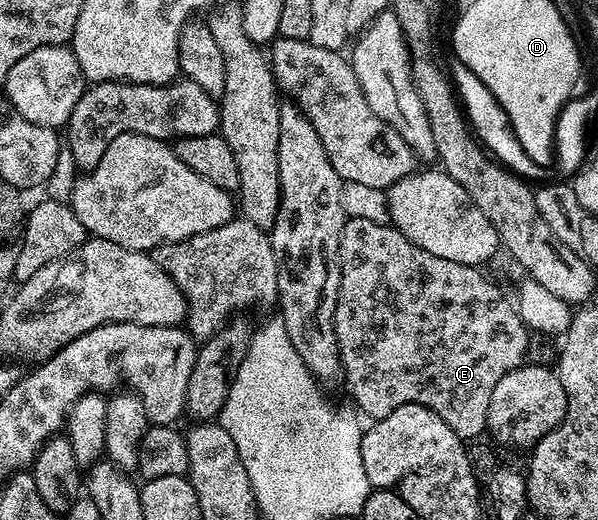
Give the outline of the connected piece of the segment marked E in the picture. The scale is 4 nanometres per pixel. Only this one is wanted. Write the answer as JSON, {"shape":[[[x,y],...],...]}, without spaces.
{"shape":[[[351,217],[344,223],[344,231],[340,235],[340,251],[338,262],[342,268],[342,278],[338,288],[338,302],[334,312],[334,330],[336,343],[342,360],[342,372],[345,384],[350,384],[350,393],[354,401],[370,416],[370,419],[387,417],[396,411],[396,407],[404,407],[408,403],[416,403],[436,411],[452,431],[463,439],[478,439],[487,432],[488,403],[492,403],[492,387],[508,375],[508,371],[517,369],[527,360],[526,348],[530,345],[531,334],[522,316],[518,314],[513,304],[506,302],[506,297],[482,274],[481,268],[464,263],[452,263],[452,259],[440,259],[440,255],[432,255],[424,251],[424,247],[416,247],[416,243],[409,241],[400,230],[387,223],[372,223],[372,219],[356,219]]]}

